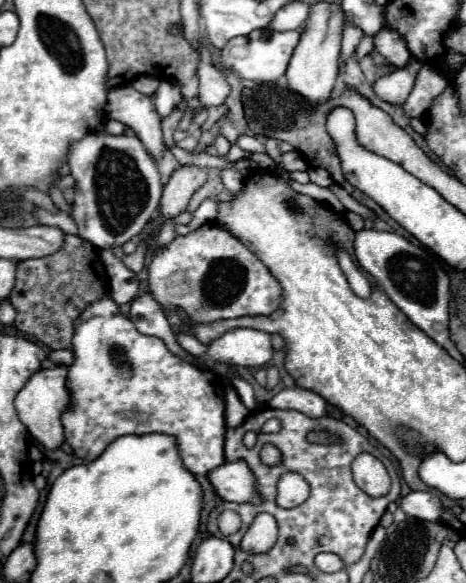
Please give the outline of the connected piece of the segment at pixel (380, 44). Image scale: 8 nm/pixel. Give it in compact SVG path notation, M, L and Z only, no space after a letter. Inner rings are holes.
M381 29L375 37L375 47L377 51L391 63L391 65L405 65L409 61L409 51L407 51L407 45L405 41L391 29Z

